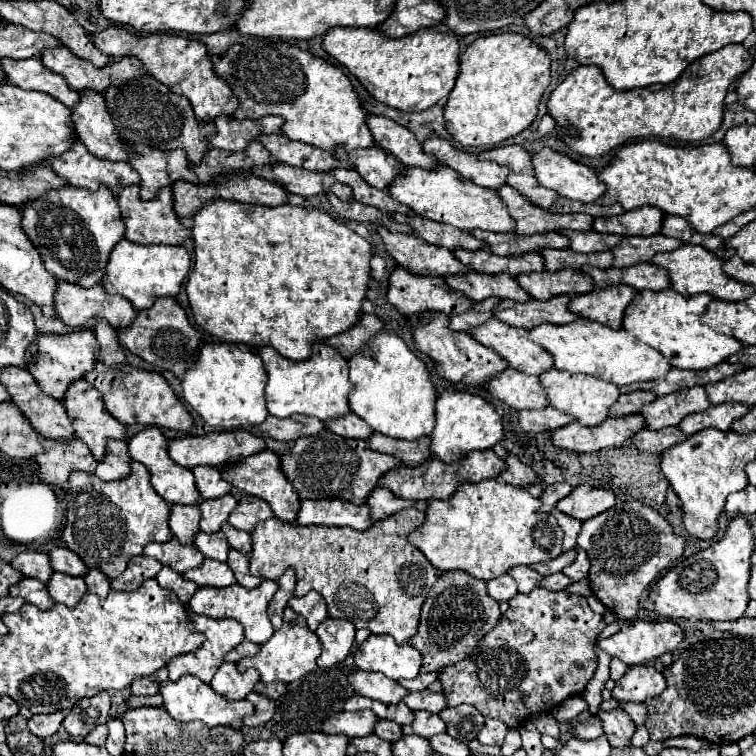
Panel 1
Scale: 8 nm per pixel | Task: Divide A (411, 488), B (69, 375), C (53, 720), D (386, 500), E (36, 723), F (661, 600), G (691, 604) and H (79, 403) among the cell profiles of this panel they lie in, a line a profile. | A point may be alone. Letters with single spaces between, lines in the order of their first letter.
A
B
C E
D
F G
H

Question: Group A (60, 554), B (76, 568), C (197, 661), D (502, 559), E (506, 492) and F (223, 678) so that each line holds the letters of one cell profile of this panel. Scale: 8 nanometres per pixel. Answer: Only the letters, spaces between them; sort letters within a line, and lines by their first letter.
A B
C
D E
F

